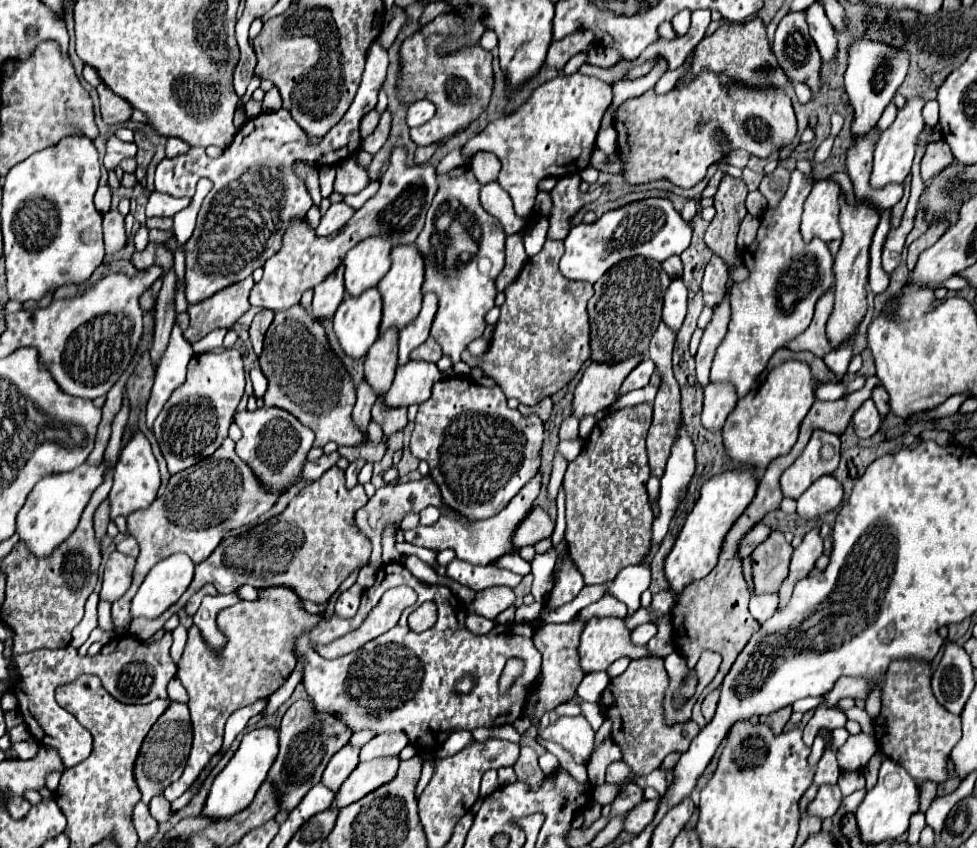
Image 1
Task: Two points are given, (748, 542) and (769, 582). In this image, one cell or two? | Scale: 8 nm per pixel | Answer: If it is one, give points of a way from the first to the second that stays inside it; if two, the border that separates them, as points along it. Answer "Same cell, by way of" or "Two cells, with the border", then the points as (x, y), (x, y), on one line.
Two cells, with the border (750, 556), (753, 553), (753, 550), (759, 544), (761, 544), (761, 542), (764, 542), (769, 537), (771, 530)

